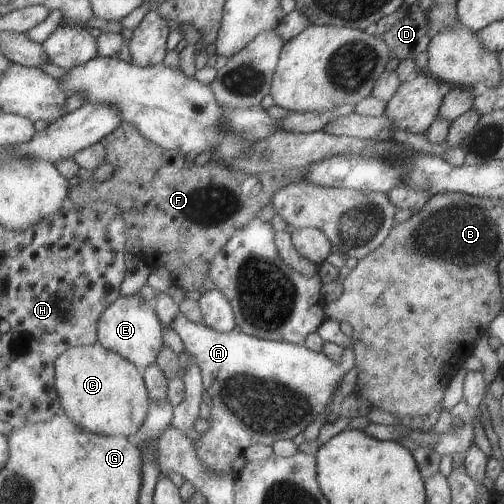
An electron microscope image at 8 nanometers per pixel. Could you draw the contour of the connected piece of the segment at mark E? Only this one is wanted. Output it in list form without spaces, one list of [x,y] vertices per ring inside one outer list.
[[[140,294],[119,296],[102,312],[97,324],[97,340],[106,350],[120,354],[122,358],[131,360],[136,368],[143,370],[150,364],[157,364],[158,354],[164,348],[164,328],[156,312],[152,312]]]

